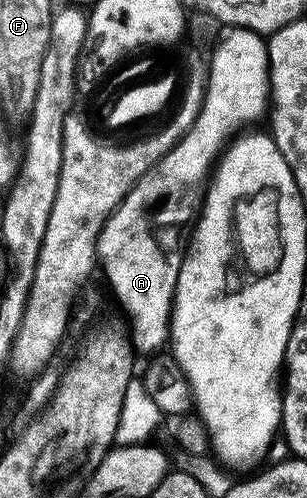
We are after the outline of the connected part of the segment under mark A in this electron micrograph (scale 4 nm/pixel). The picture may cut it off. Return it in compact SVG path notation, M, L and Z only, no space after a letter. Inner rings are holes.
M233 28L216 46L213 63L207 66L205 102L197 119L181 141L130 188L97 237L100 269L101 266L105 269L110 288L133 317L131 341L138 355L149 356L160 351L164 347L161 345L164 342L166 345L171 334L173 296L177 292L177 277L183 257L183 238L181 242L177 226L188 227L200 215L207 179L215 163L222 157L227 143L241 132L236 130L259 121L264 114L266 117L271 106L266 39L254 30ZM149 238L155 245L170 246L173 250L149 254Z

